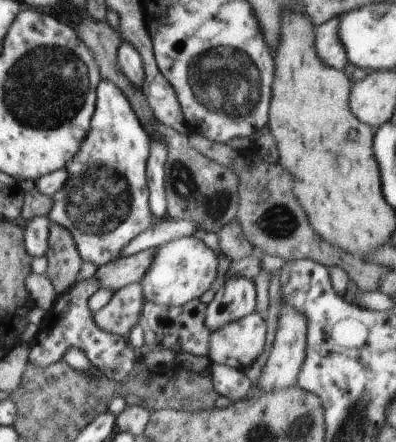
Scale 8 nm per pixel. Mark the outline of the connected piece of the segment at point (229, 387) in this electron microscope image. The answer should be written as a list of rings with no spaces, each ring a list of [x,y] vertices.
[[[210,362],[208,372],[204,374],[210,376],[215,390],[220,394],[222,402],[236,402],[243,396],[246,398],[252,382],[246,377],[244,370]]]

